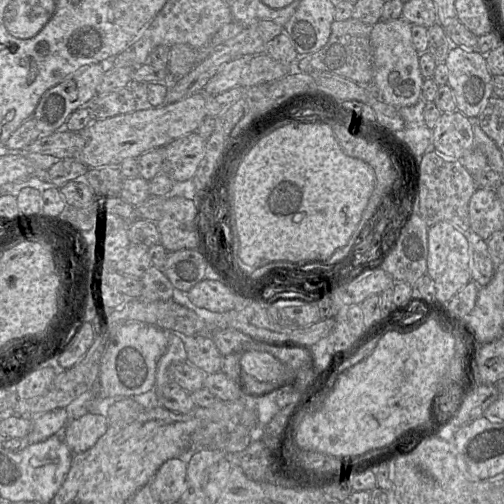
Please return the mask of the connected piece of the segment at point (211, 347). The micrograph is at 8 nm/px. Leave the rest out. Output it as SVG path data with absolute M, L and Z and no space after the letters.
M195 335L184 338L187 361L206 374L222 369L222 355L210 335Z

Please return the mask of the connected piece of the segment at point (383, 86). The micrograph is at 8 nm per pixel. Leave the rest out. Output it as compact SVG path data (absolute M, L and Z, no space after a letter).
M400 17L392 21L379 21L372 27L374 79L380 99L396 108L416 104L420 99L424 77L420 72L419 53L412 44L411 23Z

